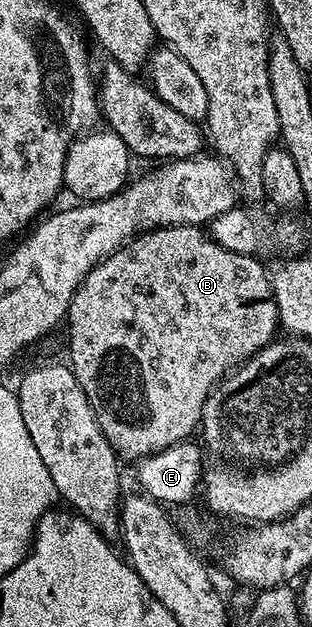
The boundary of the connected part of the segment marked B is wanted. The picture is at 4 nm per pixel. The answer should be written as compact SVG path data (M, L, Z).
M174 224L170 228L153 228L151 232L142 232L128 241L123 248L107 256L101 264L94 266L90 274L78 286L74 298L68 307L66 328L68 324L68 356L74 378L86 394L102 434L110 442L121 461L139 462L153 452L161 452L170 446L187 441L192 431L200 428L200 419L204 413L204 403L212 389L234 368L240 367L258 350L272 343L278 332L280 315L276 309L276 299L272 293L272 281L267 267L264 268L255 256L243 256L226 250L220 243L206 234L205 229L190 224Z

